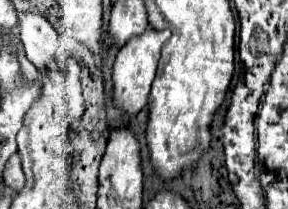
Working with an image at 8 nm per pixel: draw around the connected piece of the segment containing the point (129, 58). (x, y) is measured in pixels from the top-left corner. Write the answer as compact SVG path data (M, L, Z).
M146 28L146 32L142 32L142 36L132 36L120 50L112 68L112 80L114 80L114 94L112 94L112 102L116 108L120 108L124 114L136 116L148 100L150 94L150 86L156 74L156 66L160 60L160 52L162 46L166 44L166 40L170 38L168 30L154 30L154 28Z

